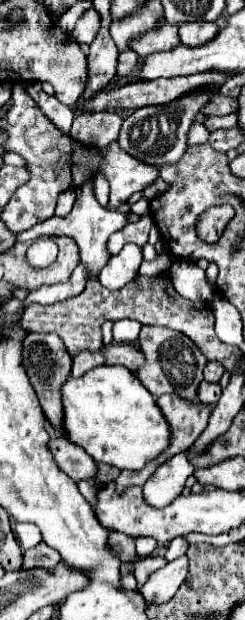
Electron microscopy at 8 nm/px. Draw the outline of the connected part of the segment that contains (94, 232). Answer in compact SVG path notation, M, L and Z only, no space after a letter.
M92 178L83 183L81 187L75 189L77 193L77 201L73 205L73 211L67 217L51 217L47 221L41 221L37 225L33 225L31 229L23 231L17 235L17 241L33 241L39 235L71 235L79 247L79 255L81 255L81 265L87 269L87 279L99 279L101 269L107 265L109 261L109 251L107 251L107 239L111 233L121 230L125 227L125 215L115 211L115 209L105 209L97 203L95 195L93 195Z

